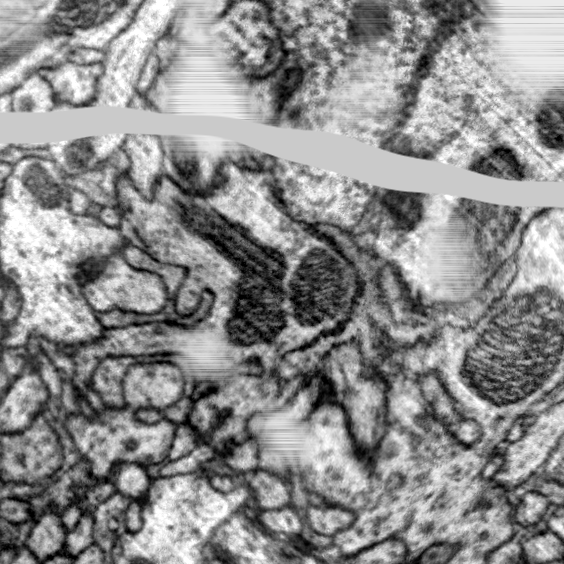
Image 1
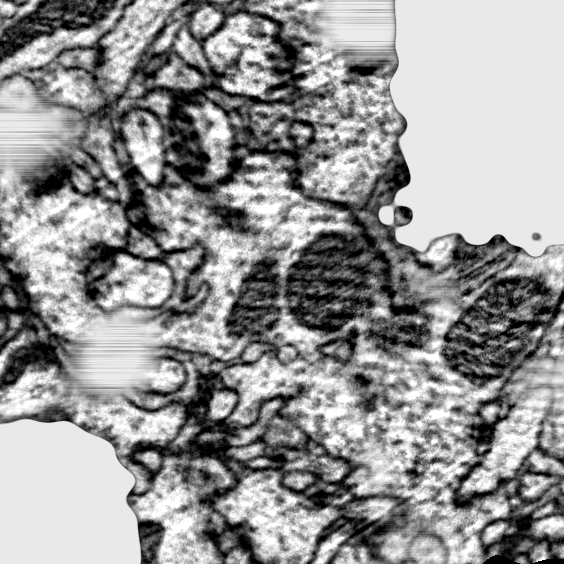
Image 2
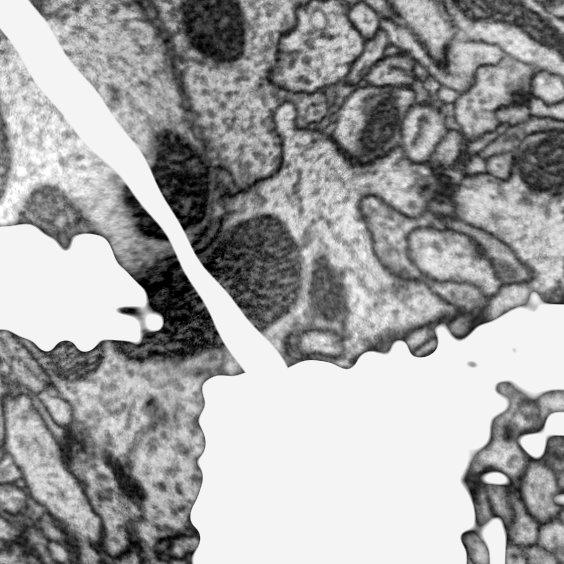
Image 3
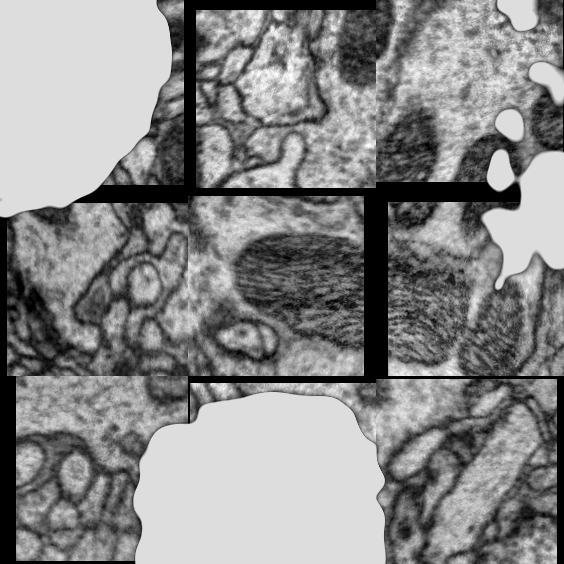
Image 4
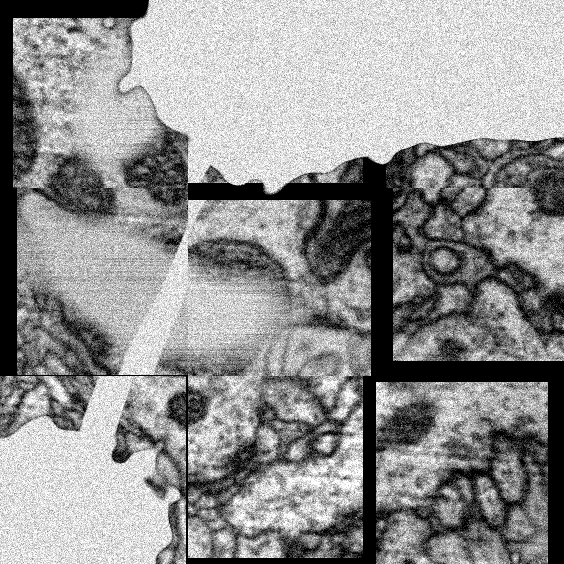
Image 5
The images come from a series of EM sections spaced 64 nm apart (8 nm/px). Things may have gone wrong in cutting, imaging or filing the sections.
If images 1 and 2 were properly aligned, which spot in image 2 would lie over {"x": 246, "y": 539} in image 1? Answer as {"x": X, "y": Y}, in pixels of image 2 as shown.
{"x": 260, "y": 504}

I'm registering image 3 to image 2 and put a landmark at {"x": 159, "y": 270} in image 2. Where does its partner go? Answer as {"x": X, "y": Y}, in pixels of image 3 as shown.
{"x": 427, "y": 237}

